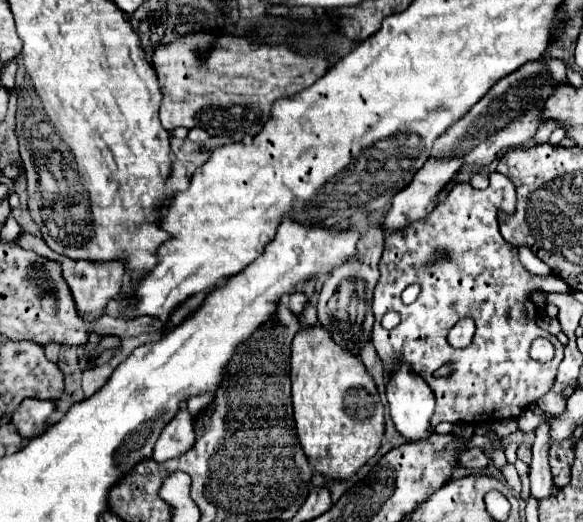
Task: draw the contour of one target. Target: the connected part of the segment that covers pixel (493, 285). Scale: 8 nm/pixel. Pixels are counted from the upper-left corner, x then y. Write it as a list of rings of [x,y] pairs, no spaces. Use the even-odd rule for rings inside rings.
[[[495,171],[489,175],[489,187],[485,191],[473,189],[469,183],[457,183],[447,195],[447,199],[439,203],[435,211],[431,211],[431,215],[385,237],[385,251],[379,261],[381,277],[373,293],[373,313],[375,313],[373,343],[387,371],[401,359],[413,365],[415,371],[431,385],[437,397],[437,412],[434,418],[436,424],[443,421],[447,423],[493,421],[495,423],[499,419],[519,417],[531,403],[535,403],[551,389],[557,375],[557,367],[563,359],[563,345],[557,341],[557,337],[549,335],[537,325],[539,311],[537,305],[531,301],[533,289],[537,291],[565,289],[563,279],[555,275],[539,277],[529,273],[521,265],[517,257],[517,247],[511,247],[499,233],[499,223],[497,223],[499,213],[507,213],[507,215],[515,213],[515,187],[505,175]],[[437,251],[445,251],[447,259],[437,261],[435,259]],[[413,283],[421,287],[421,293],[411,305],[403,305],[403,301],[397,299],[401,299],[405,287]],[[387,311],[397,311],[401,315],[401,323],[391,331],[381,327],[381,317]],[[463,317],[471,317],[475,321],[477,331],[469,347],[453,349],[447,343],[447,333]],[[537,337],[549,339],[555,347],[555,357],[547,363],[539,363],[529,357],[529,347]],[[447,363],[451,365],[451,375],[435,377],[433,373]]]

